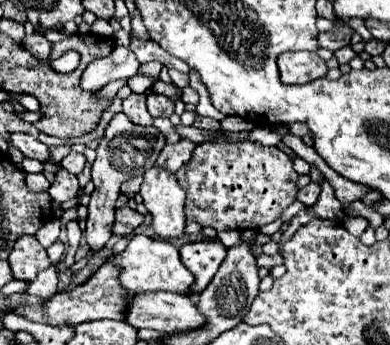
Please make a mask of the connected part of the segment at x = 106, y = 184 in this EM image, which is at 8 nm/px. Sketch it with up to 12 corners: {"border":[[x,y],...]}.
{"border":[[115,114],[93,164],[85,242],[111,238],[119,188],[155,164],[165,138]]}

